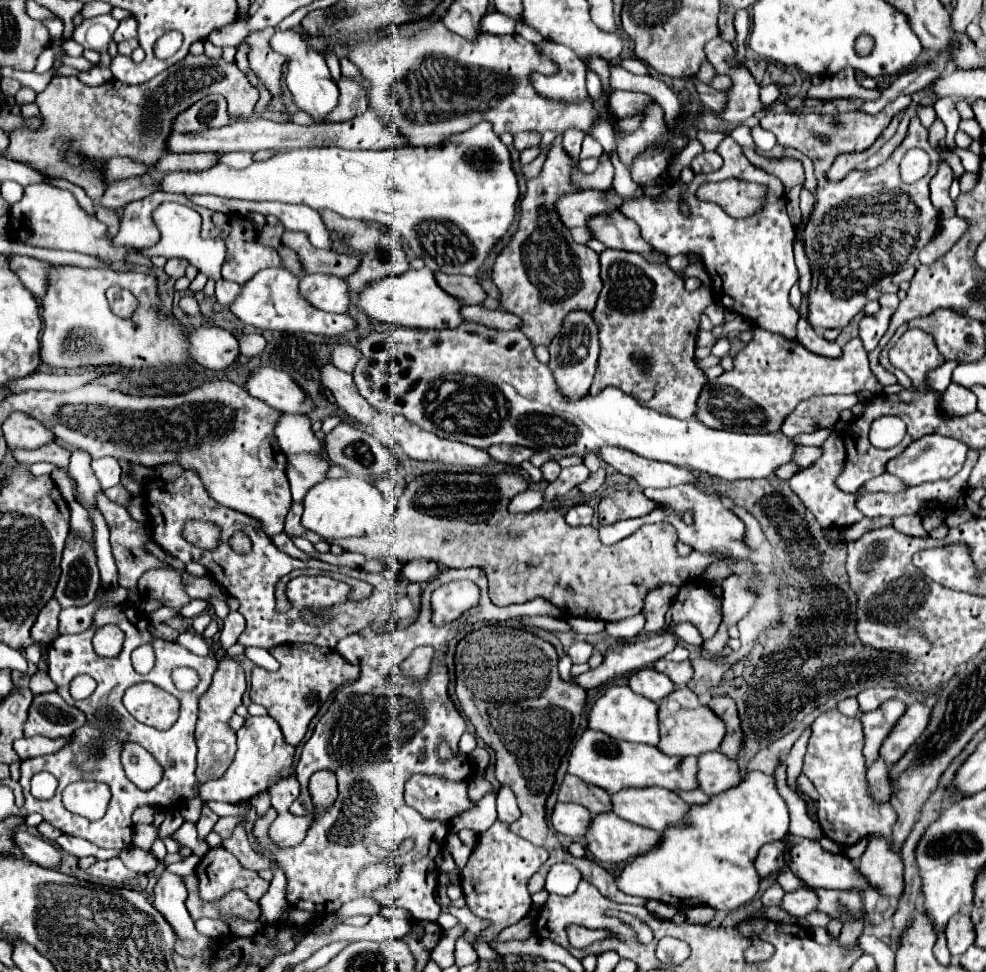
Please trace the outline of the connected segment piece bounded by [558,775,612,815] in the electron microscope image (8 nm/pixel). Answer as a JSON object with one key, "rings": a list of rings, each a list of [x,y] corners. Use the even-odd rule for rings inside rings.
{"rings":[[[574,775],[564,777],[564,783],[558,791],[558,801],[572,801],[572,803],[584,805],[594,815],[612,811],[612,801],[610,801],[608,791],[604,791],[596,785],[590,785]]]}

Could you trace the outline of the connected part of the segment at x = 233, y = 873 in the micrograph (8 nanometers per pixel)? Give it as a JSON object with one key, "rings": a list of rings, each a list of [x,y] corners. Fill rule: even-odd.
{"rings":[[[224,847],[210,849],[200,859],[196,875],[200,879],[200,897],[204,901],[218,901],[234,889],[242,889],[252,901],[258,901],[270,885],[256,871],[244,869]]]}

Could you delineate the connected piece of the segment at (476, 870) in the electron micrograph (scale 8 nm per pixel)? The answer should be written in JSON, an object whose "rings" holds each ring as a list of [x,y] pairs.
{"rings":[[[496,821],[486,833],[478,837],[478,845],[470,855],[468,865],[462,871],[460,887],[466,897],[468,909],[482,919],[490,921],[490,926],[481,933],[480,939],[490,943],[498,937],[502,929],[519,922],[526,916],[532,899],[526,889],[528,879],[540,869],[548,859],[548,851],[540,849],[522,837],[514,835],[508,825]]]}

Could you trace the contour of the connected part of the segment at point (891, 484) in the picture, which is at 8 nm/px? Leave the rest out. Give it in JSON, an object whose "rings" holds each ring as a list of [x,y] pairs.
{"rings":[[[884,473],[883,475],[866,482],[858,491],[855,493],[857,497],[861,497],[866,493],[876,493],[878,491],[884,491],[886,493],[896,493],[896,491],[904,491],[904,483],[898,481],[897,477]]]}

